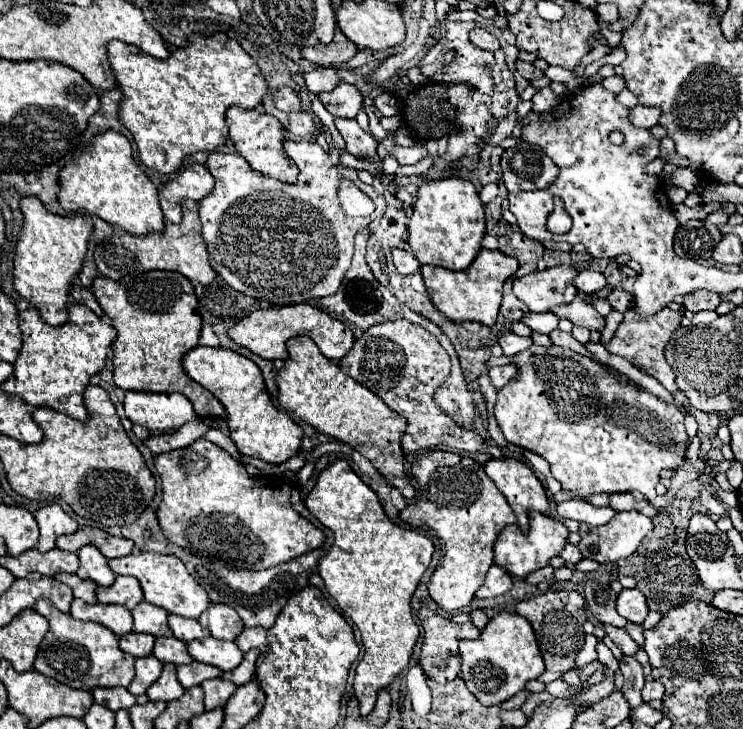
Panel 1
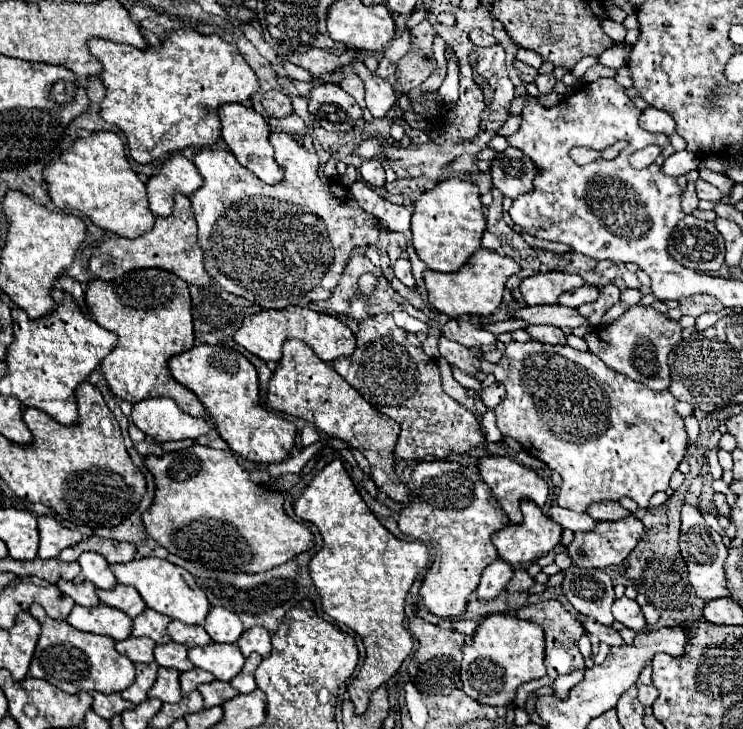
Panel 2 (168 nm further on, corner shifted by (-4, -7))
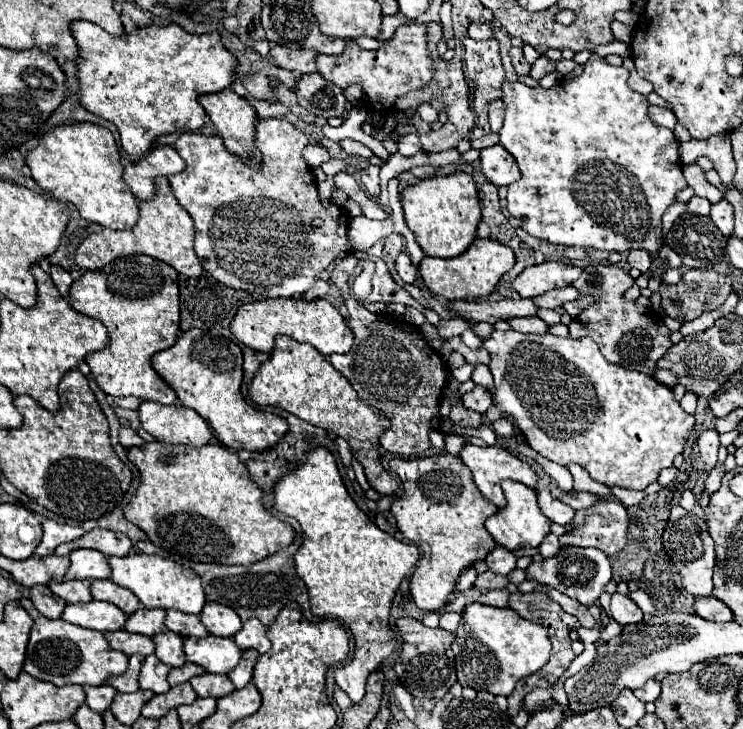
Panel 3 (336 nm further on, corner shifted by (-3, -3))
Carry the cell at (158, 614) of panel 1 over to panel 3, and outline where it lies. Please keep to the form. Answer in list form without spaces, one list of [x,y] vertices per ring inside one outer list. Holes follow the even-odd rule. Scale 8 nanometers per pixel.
[[[139,608],[131,616],[127,616],[127,622],[125,622],[123,628],[129,630],[129,632],[145,634],[145,636],[155,636],[155,634],[165,630],[165,622],[163,620],[165,620],[165,610]]]

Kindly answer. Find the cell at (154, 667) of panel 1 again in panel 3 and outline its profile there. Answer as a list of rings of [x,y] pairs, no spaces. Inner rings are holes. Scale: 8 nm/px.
[[[137,654],[129,656],[129,666],[127,666],[125,674],[111,676],[111,678],[107,680],[107,684],[113,686],[117,692],[137,692],[137,690],[139,690],[137,678],[139,678],[141,664],[143,664],[143,656],[137,656]]]

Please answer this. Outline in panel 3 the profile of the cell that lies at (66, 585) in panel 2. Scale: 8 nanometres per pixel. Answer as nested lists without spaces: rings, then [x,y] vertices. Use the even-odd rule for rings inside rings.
[[[65,580],[65,582],[49,582],[49,590],[63,598],[65,602],[89,602],[89,580]]]

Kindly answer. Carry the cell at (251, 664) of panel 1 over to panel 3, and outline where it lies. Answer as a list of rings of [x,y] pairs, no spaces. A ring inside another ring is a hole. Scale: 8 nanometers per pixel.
[[[249,648],[243,652],[239,664],[229,672],[229,678],[231,682],[235,684],[235,688],[245,688],[249,682],[251,682],[251,676],[253,676],[253,666],[257,662],[257,650]]]

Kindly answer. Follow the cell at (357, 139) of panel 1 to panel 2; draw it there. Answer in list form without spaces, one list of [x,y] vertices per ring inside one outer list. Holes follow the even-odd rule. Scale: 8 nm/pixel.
[[[378,158],[364,160],[362,166],[360,166],[360,176],[370,186],[376,186],[376,188],[384,186],[384,168],[382,168],[382,162]]]

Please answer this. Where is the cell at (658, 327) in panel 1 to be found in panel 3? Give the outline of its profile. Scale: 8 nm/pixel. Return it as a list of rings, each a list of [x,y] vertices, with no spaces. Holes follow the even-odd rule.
[[[617,264],[587,266],[583,274],[573,282],[573,286],[579,290],[581,296],[591,296],[593,304],[571,320],[569,336],[571,338],[589,336],[599,346],[605,360],[653,376],[657,360],[665,356],[665,352],[673,346],[673,342],[669,340],[671,332],[657,312],[641,306],[639,302],[627,302],[623,298],[623,294],[634,283],[635,280]]]

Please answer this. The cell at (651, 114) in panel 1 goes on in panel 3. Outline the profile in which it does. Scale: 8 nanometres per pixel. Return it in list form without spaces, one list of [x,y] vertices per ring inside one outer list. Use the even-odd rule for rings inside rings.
[[[649,106],[649,118],[651,118],[655,124],[665,126],[665,128],[669,128],[669,130],[673,130],[675,124],[677,124],[675,114],[673,114],[669,108],[661,108],[661,106]]]

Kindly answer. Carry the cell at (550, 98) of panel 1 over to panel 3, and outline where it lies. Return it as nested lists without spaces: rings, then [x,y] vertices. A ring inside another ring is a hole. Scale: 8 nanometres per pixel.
[[[545,54],[543,56],[539,56],[537,60],[535,60],[535,64],[533,64],[533,68],[531,68],[531,76],[535,78],[535,80],[539,80],[541,76],[545,76],[545,74],[549,74],[549,72],[553,72],[555,70],[555,62],[551,62]]]

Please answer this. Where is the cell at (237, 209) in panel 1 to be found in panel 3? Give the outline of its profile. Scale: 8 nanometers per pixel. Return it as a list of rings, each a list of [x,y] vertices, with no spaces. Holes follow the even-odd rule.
[[[267,118],[267,120],[257,120],[255,122],[255,148],[261,152],[261,168],[255,170],[251,166],[247,166],[239,156],[231,154],[225,146],[223,146],[223,140],[219,136],[207,136],[207,134],[201,134],[201,132],[183,132],[177,142],[175,142],[175,150],[179,152],[179,156],[185,160],[185,170],[177,176],[171,176],[169,178],[169,184],[171,184],[171,190],[175,194],[175,198],[179,200],[179,204],[189,212],[189,216],[193,218],[193,224],[195,224],[195,238],[193,238],[193,248],[195,248],[195,254],[203,266],[205,272],[209,272],[215,280],[231,286],[231,288],[239,288],[239,290],[245,290],[249,294],[255,294],[255,296],[263,296],[263,298],[297,298],[301,296],[303,292],[307,292],[313,282],[317,280],[317,274],[319,272],[325,272],[329,268],[329,264],[341,256],[341,254],[347,254],[351,252],[349,244],[347,244],[347,224],[349,224],[349,218],[347,218],[347,212],[339,206],[325,206],[323,202],[319,202],[317,198],[317,186],[313,182],[313,172],[311,168],[305,164],[301,152],[305,148],[305,144],[309,144],[307,136],[303,132],[299,132],[291,122],[287,120],[279,120],[279,118]],[[313,218],[321,218],[323,220],[323,226],[321,228],[311,228],[311,220]]]

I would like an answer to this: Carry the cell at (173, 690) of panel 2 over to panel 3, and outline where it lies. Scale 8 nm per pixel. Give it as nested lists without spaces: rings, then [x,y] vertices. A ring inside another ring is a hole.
[[[155,654],[147,656],[143,666],[141,666],[141,674],[139,674],[139,686],[143,690],[151,690],[155,694],[165,694],[171,686],[167,684],[167,674],[169,674],[169,666],[159,662]]]

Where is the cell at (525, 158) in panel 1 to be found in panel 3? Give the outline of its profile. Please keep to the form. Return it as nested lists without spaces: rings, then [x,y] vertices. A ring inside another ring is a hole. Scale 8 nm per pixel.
[[[495,144],[491,148],[483,148],[479,162],[481,162],[483,174],[495,186],[509,186],[521,178],[517,162],[501,144]]]

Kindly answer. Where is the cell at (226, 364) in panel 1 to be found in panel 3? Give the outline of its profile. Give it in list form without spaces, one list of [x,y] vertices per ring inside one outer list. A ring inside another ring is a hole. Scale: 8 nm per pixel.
[[[201,328],[185,330],[171,348],[161,350],[151,358],[151,366],[175,390],[183,406],[189,406],[207,420],[215,438],[225,448],[263,452],[275,446],[289,428],[285,418],[257,410],[245,402],[241,396],[241,348],[223,336],[213,336]]]

